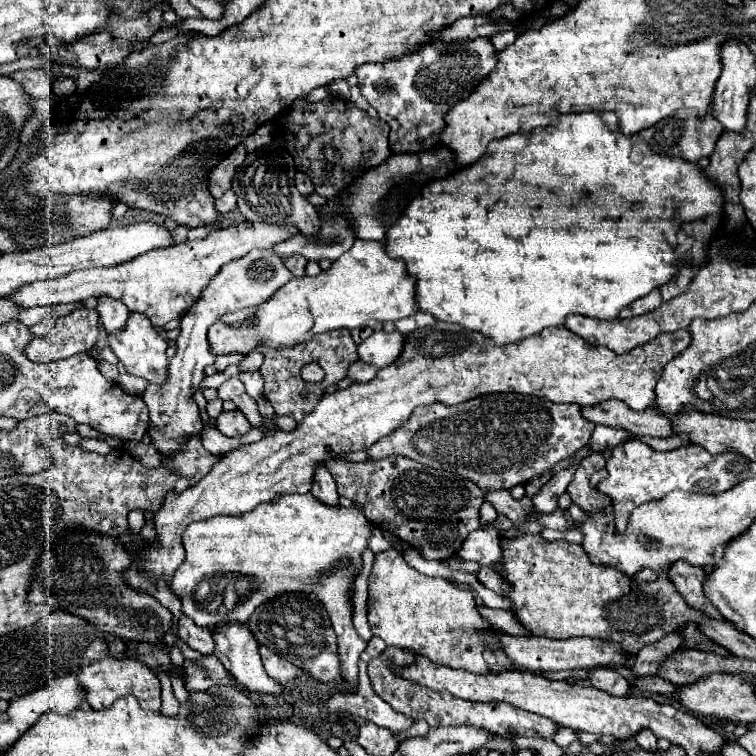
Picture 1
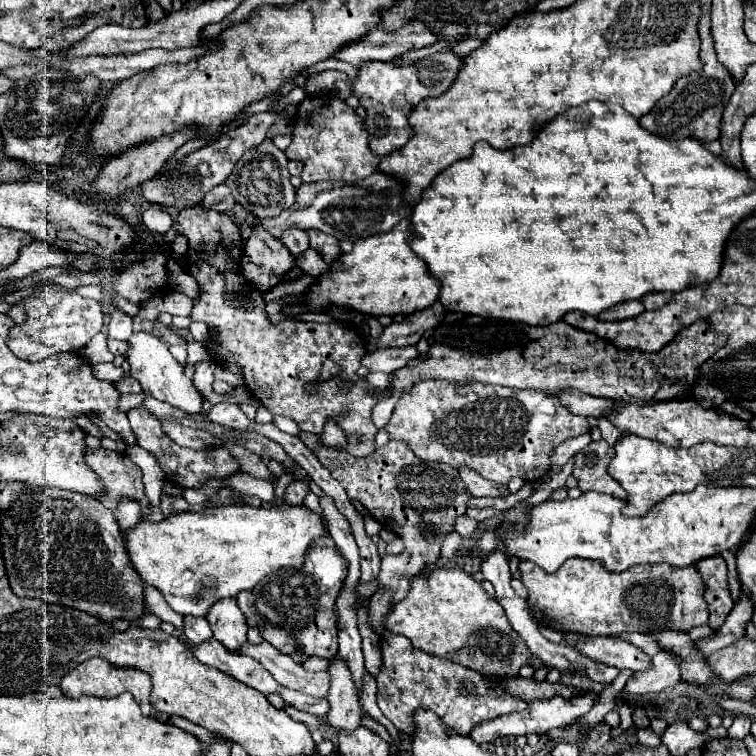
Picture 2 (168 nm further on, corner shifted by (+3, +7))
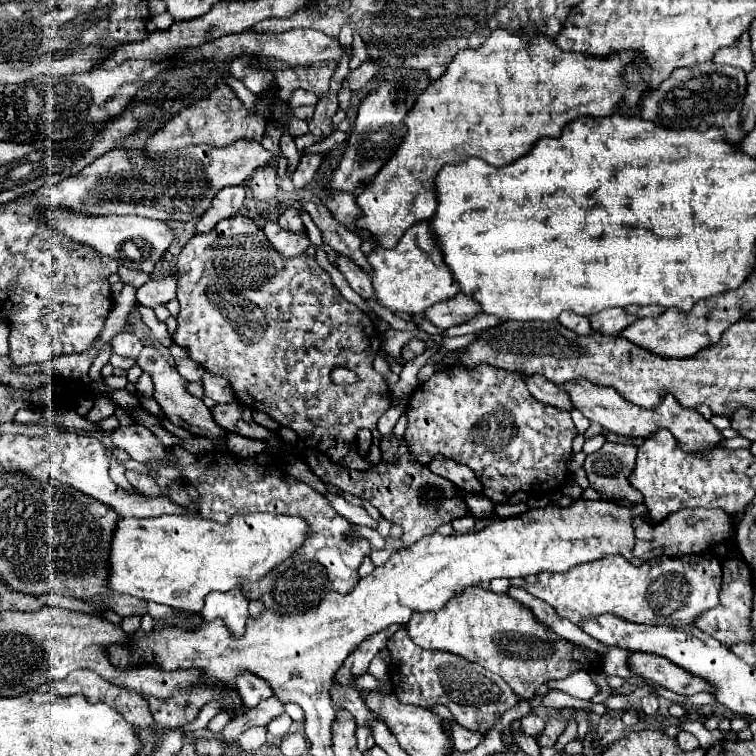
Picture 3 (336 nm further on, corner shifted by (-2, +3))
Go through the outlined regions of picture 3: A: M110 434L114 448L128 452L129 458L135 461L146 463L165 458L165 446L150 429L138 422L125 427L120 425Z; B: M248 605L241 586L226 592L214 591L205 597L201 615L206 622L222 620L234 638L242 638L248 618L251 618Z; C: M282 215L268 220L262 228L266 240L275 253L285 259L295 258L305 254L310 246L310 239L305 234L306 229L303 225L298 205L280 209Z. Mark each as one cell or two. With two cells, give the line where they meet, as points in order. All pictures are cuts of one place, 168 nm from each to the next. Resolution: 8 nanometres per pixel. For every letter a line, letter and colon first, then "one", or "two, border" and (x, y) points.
A: one
B: one
C: two, border (275, 217), (276, 221), (283, 228), (291, 232), (304, 234)

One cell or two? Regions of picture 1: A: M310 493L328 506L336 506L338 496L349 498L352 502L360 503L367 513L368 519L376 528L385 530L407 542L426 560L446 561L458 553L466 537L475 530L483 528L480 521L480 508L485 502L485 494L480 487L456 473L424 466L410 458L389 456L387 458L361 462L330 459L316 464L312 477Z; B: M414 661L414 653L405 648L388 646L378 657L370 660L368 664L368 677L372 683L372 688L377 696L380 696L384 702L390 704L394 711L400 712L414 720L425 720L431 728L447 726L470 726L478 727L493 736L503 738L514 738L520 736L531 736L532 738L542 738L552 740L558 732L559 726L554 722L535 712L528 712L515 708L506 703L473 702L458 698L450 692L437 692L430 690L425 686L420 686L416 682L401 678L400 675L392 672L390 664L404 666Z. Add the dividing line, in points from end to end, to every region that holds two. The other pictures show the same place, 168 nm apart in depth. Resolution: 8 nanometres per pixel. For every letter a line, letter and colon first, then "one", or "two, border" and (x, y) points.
A: two, border (326, 463), (327, 470), (334, 481), (336, 492), (339, 495)
B: one

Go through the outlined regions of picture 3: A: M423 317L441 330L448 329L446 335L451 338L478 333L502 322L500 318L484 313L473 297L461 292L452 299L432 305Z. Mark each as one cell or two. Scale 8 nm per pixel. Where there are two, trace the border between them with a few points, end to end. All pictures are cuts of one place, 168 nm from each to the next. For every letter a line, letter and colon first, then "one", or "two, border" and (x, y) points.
A: two, border (482, 312), (465, 322), (448, 329)

